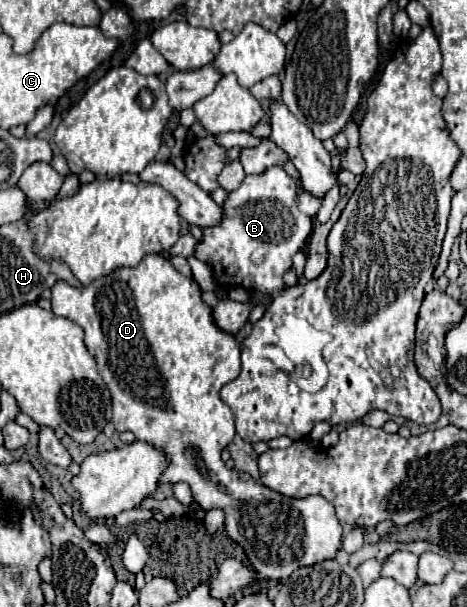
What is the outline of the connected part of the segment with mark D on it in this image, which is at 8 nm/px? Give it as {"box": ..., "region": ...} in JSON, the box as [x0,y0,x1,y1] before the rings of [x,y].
{"box":[51,255,341,581],"region":[[[145,255],[139,263],[139,267],[135,269],[127,269],[127,267],[121,267],[121,269],[115,269],[113,273],[109,275],[103,275],[95,281],[91,281],[89,285],[83,285],[83,287],[73,287],[69,285],[67,281],[59,279],[53,287],[51,287],[51,305],[53,305],[53,313],[55,315],[63,315],[63,317],[69,317],[71,321],[75,321],[77,325],[83,327],[85,331],[85,345],[89,349],[89,353],[95,357],[97,361],[97,367],[99,367],[99,373],[105,381],[105,385],[109,387],[111,391],[111,401],[113,401],[113,425],[115,429],[121,433],[121,431],[131,431],[139,441],[147,441],[147,443],[153,443],[155,447],[167,451],[171,455],[171,465],[167,467],[161,483],[179,483],[179,481],[185,481],[191,491],[193,491],[193,497],[195,501],[207,511],[207,509],[213,509],[213,507],[221,507],[225,509],[225,531],[227,535],[237,541],[251,565],[255,567],[255,571],[259,573],[261,579],[269,579],[269,581],[283,581],[287,579],[295,569],[299,567],[311,567],[311,565],[317,565],[321,561],[327,561],[327,559],[335,559],[337,551],[341,549],[341,523],[339,519],[335,517],[335,507],[323,499],[321,495],[315,495],[315,497],[303,497],[303,499],[293,499],[293,497],[285,497],[277,491],[271,491],[267,487],[263,487],[261,483],[257,483],[255,479],[251,479],[247,473],[235,473],[231,469],[227,469],[221,461],[221,451],[225,449],[225,443],[231,443],[233,437],[235,437],[235,415],[233,411],[229,409],[227,403],[221,401],[219,397],[219,391],[225,383],[233,381],[239,371],[241,371],[241,359],[239,359],[239,343],[235,339],[235,335],[231,333],[225,333],[217,327],[215,319],[213,319],[213,307],[207,305],[203,299],[201,299],[201,287],[197,285],[197,281],[193,277],[185,277],[181,275],[171,263],[169,259],[161,257],[161,255]]]}

